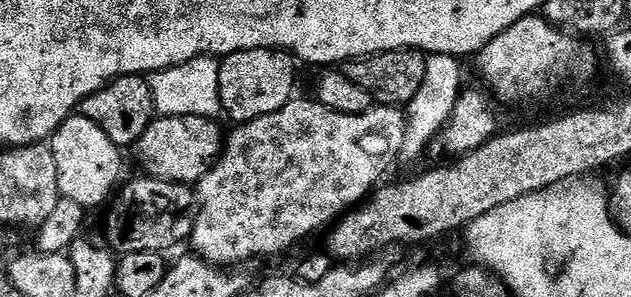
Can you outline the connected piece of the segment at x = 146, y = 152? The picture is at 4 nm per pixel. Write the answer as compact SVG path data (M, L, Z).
M196 114L187 116L159 115L150 125L148 130L138 139L138 164L141 171L157 180L167 180L177 184L197 185L199 180L216 166L222 157L224 147L224 131L218 125L217 119L197 117Z

